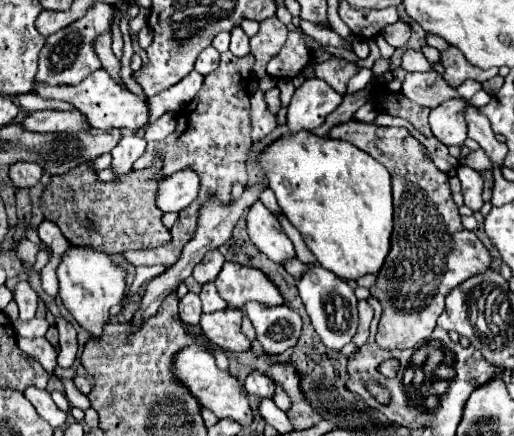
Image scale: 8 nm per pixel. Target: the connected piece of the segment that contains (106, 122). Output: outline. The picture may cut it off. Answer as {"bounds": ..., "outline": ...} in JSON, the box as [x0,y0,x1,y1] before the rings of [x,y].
{"bounds":[32,68,146,130],"outline":[[[102,68],[86,76],[80,84],[76,86],[60,86],[60,84],[32,84],[32,94],[48,98],[48,100],[64,100],[70,102],[74,108],[78,108],[92,126],[96,128],[130,128],[138,130],[146,126],[146,98],[136,96],[132,92],[122,90]]]}

